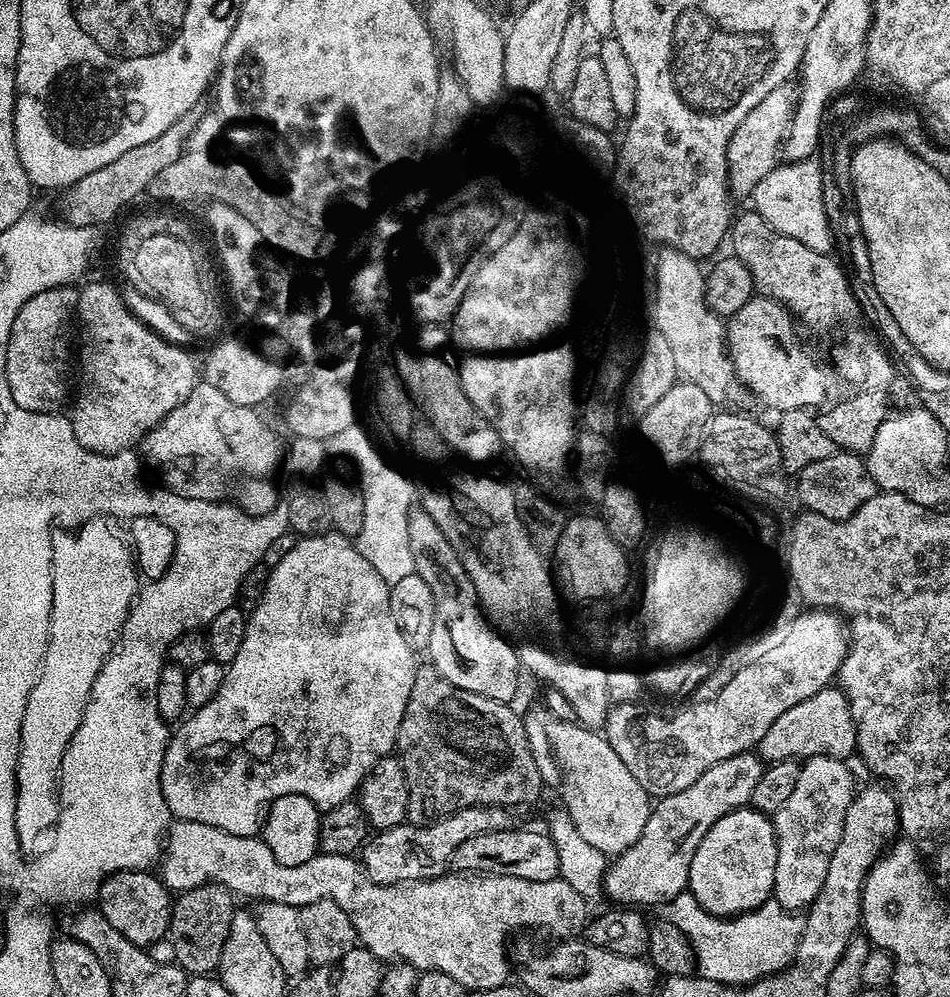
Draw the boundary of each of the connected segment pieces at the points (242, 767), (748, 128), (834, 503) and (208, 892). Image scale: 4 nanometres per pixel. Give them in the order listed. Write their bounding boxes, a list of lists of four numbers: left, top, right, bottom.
[[160,530,418,836],[728,82,797,197],[794,450,878,520],[167,884,234,976]]

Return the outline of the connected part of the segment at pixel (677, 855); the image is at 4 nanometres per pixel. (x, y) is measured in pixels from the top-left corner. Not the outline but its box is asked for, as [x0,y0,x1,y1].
[603,751,765,906]

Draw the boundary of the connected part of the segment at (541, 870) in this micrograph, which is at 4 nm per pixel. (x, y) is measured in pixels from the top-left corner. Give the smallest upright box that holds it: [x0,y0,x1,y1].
[451,826,560,882]

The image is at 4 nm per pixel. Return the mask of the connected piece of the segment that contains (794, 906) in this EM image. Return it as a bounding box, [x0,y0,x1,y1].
[772,756,858,913]

